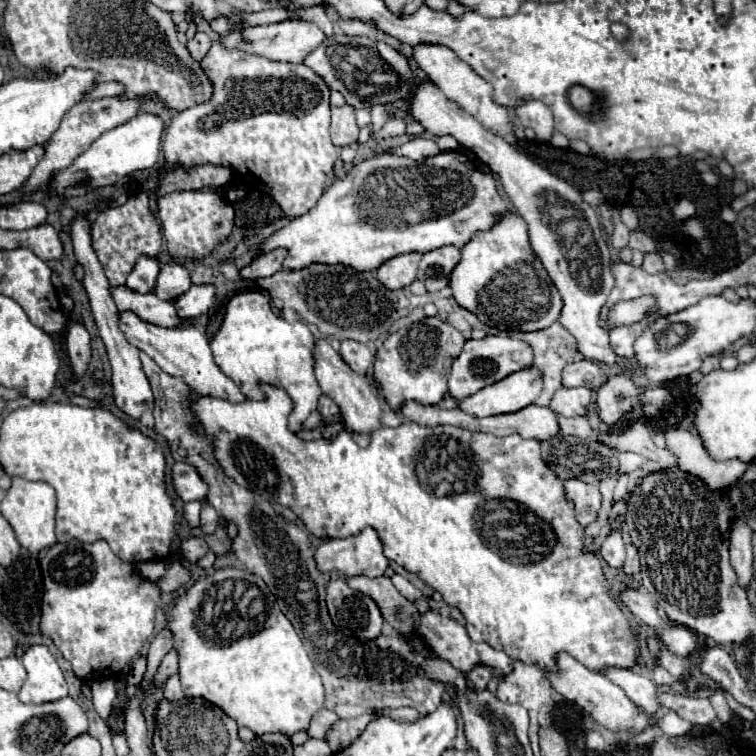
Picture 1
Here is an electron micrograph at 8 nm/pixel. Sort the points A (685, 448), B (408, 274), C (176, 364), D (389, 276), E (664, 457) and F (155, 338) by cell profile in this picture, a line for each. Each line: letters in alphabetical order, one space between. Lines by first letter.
A
B D
C F
E

